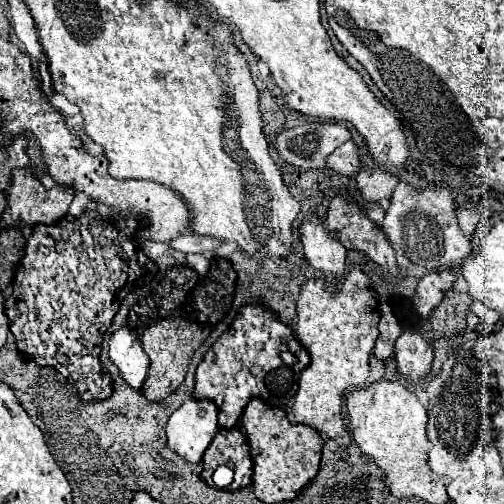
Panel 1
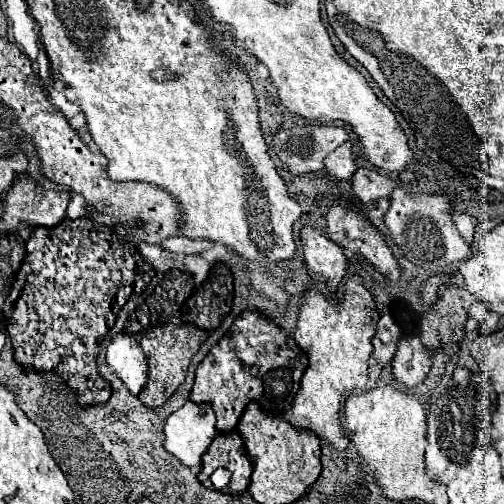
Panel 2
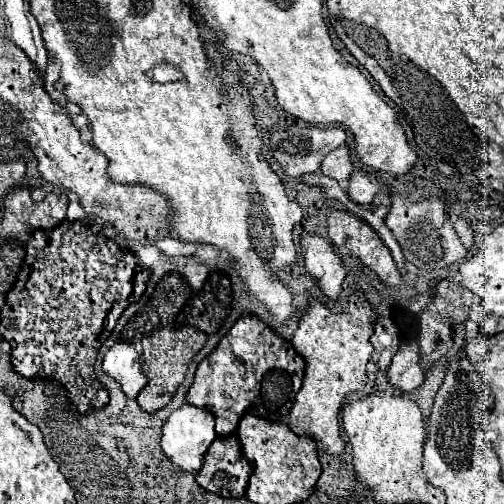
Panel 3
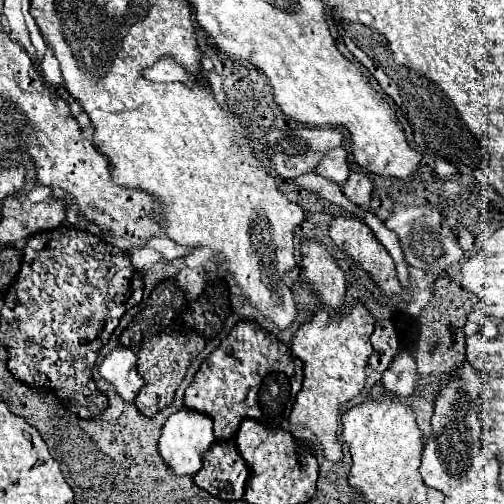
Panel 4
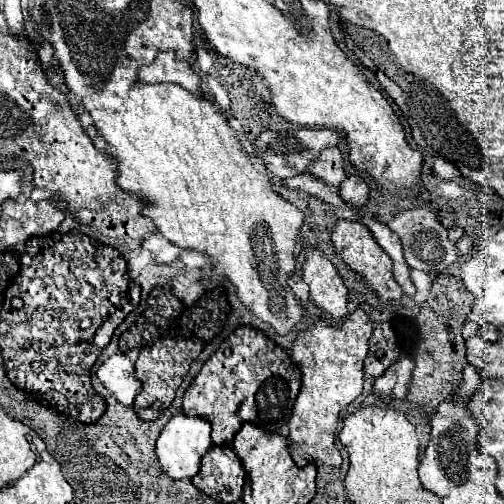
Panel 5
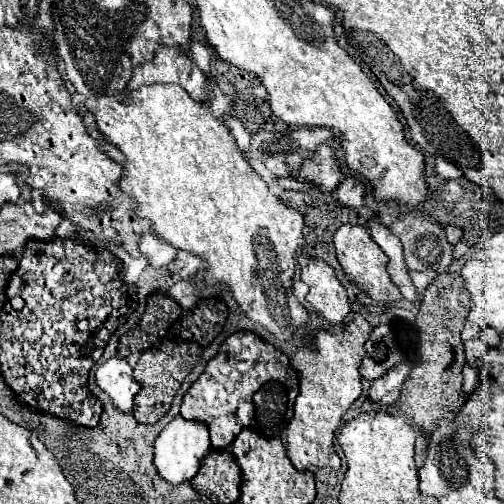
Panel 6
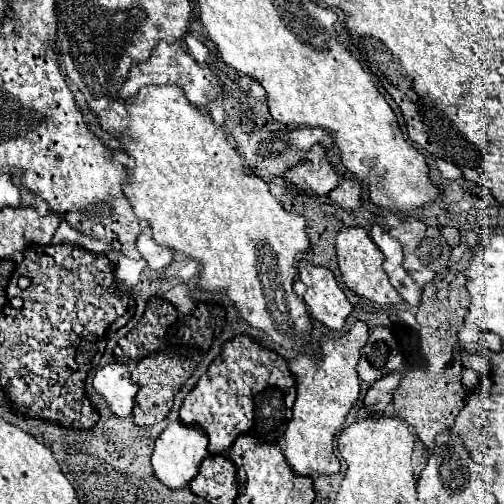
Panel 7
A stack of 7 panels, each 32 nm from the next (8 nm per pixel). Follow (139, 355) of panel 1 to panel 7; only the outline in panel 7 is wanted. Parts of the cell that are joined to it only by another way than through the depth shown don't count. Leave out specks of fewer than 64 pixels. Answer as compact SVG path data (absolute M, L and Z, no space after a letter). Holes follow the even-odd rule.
M110 362L96 372L92 384L94 390L108 402L108 408L114 416L118 418L132 416L132 406L138 386L130 380L128 366Z

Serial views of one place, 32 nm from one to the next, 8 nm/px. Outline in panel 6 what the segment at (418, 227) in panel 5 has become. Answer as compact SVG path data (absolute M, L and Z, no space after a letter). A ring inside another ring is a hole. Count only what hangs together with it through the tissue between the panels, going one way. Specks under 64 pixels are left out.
M410 212L402 216L398 222L390 226L390 232L398 236L404 246L404 264L408 270L434 270L438 274L444 274L454 260L452 258L454 246L448 244L444 228L440 224L430 224L430 220L422 212Z

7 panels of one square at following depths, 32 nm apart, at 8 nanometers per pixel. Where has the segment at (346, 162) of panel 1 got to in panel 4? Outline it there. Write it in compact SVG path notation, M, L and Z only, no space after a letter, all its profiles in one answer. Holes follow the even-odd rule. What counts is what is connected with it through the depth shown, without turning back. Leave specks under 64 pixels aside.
M340 146L328 150L322 156L322 160L320 160L320 164L316 166L314 172L324 176L324 178L328 178L328 180L332 180L332 182L336 182L336 184L342 184L348 178L348 174L350 174L346 150L340 148Z

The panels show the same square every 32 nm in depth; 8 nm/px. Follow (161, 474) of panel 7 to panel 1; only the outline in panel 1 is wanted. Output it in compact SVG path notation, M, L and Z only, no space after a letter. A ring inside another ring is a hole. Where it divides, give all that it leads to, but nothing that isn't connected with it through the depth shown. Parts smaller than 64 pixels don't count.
M190 398L168 418L166 446L186 462L198 464L216 432L216 404Z

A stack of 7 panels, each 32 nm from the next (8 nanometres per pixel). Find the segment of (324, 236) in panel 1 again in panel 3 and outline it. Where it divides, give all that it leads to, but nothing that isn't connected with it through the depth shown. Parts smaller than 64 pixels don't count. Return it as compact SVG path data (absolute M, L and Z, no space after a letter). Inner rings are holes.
M302 232L302 254L306 272L316 280L324 296L328 300L338 300L342 292L342 282L346 278L342 258L334 252L328 242L318 238L316 234L306 232Z

